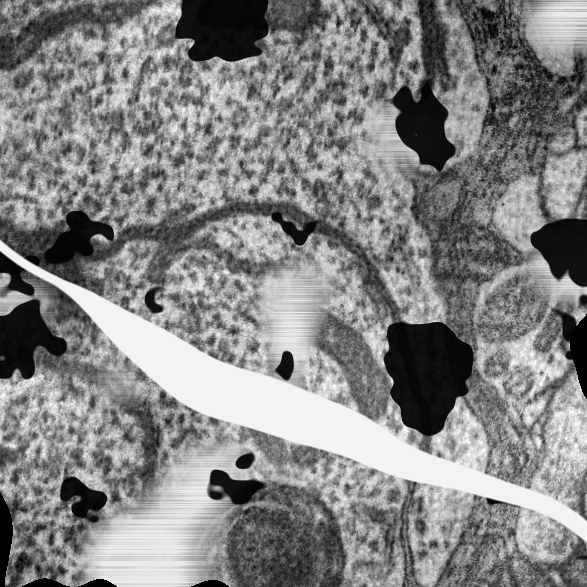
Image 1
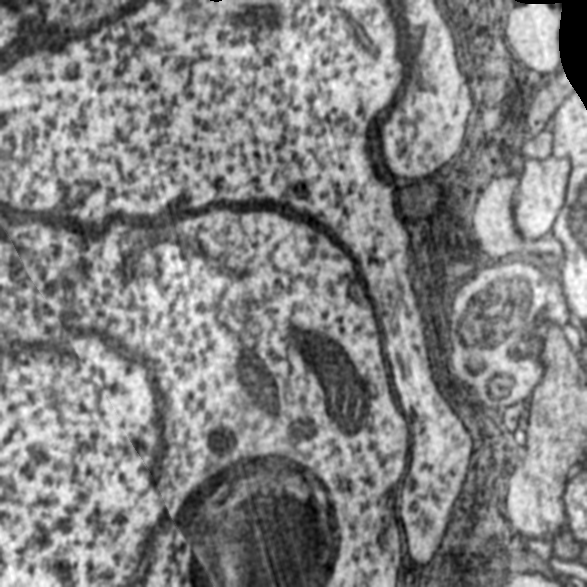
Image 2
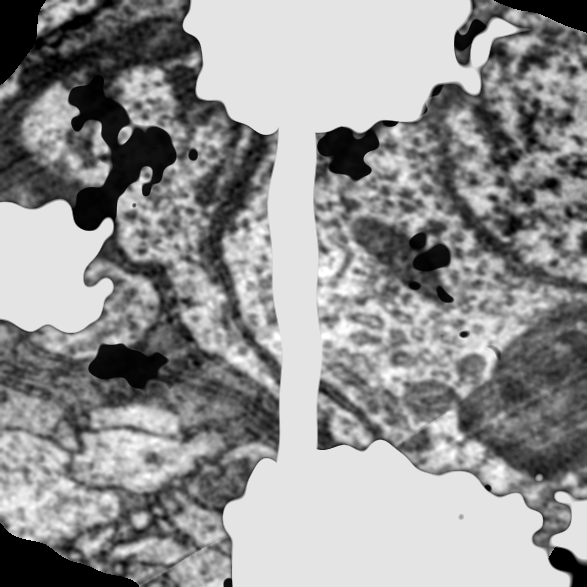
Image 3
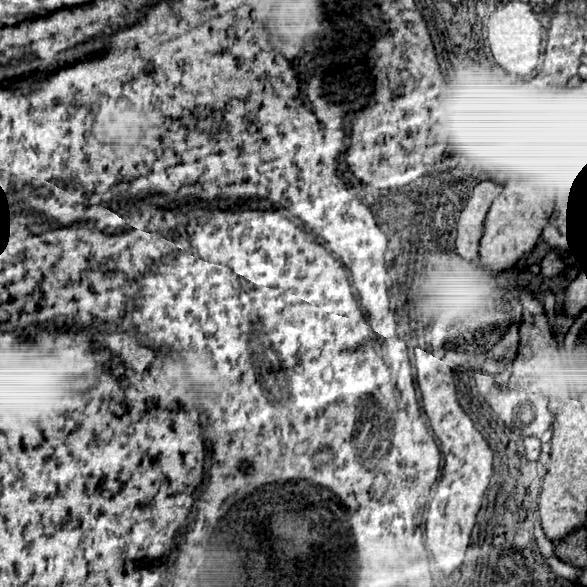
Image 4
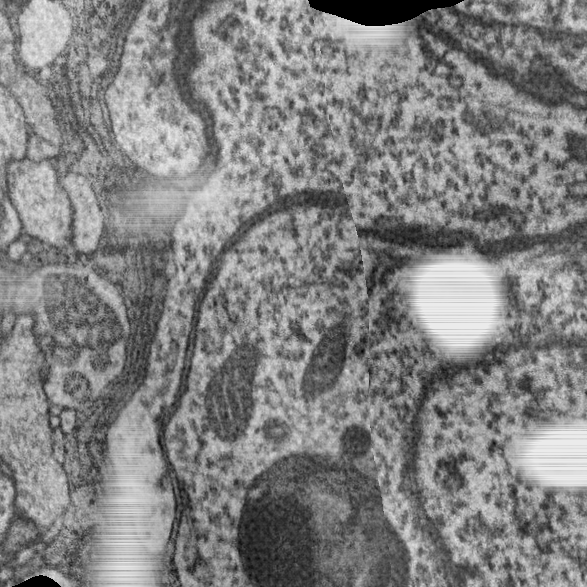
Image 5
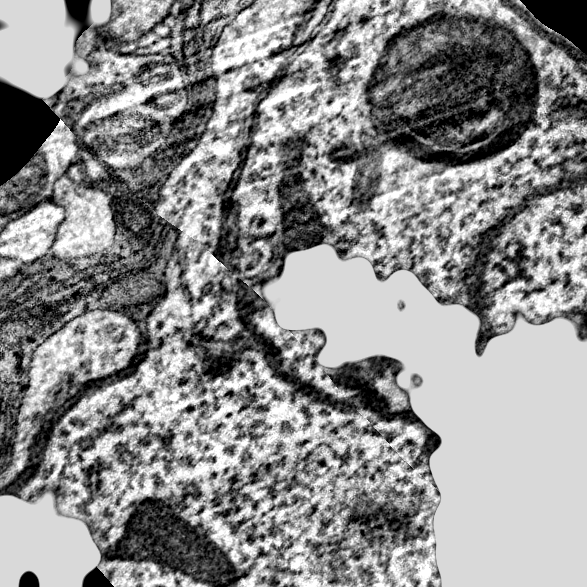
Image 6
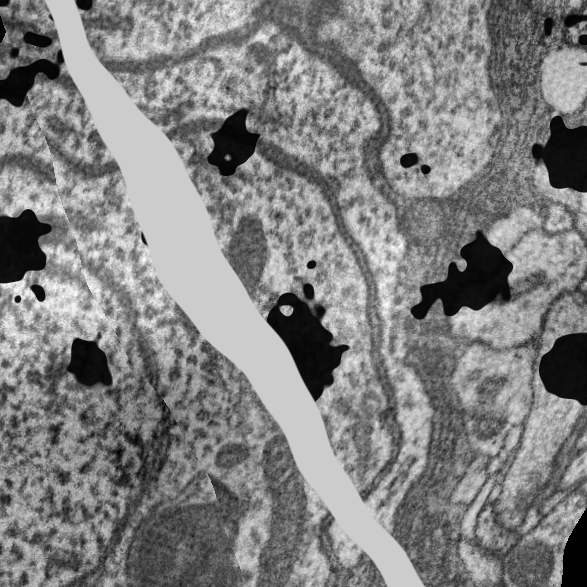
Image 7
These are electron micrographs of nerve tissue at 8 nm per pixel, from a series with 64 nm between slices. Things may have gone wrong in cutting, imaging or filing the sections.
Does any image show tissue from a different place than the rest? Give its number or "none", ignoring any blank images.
none

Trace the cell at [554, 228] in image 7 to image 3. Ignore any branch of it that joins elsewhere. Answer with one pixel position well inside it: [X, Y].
[66, 436]

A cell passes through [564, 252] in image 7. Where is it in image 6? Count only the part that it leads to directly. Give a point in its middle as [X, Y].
[24, 239]

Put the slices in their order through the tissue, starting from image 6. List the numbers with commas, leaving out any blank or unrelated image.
6, 1, 2, 5, 4, 3, 7

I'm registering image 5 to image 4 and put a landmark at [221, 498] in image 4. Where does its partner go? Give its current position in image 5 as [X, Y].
[389, 507]

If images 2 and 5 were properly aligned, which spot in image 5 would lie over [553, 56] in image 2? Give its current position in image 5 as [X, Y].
[21, 53]

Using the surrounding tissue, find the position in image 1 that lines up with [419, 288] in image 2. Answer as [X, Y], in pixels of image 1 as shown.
[435, 287]

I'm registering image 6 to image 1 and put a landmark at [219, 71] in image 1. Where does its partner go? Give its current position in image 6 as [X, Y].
[254, 522]

